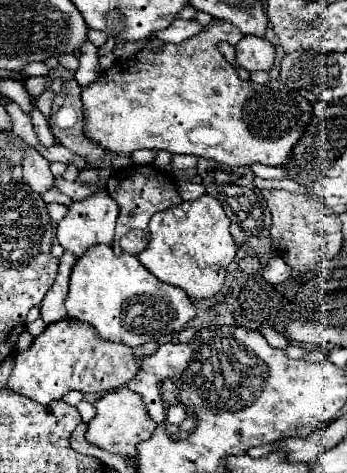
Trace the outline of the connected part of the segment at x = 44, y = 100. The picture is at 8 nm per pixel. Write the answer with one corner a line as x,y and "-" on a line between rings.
46,90
38,97
37,108
46,116
48,122
50,122
51,106
55,93
50,90

